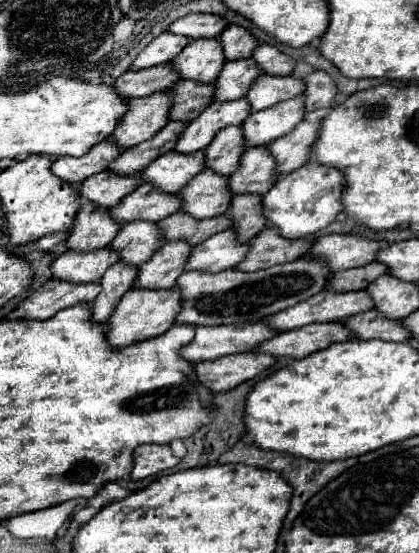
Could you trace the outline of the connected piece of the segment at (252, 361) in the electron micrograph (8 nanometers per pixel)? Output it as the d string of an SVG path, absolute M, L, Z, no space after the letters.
M260 352L232 354L208 362L198 362L196 376L212 392L226 392L246 380L256 378L260 372L264 372L274 364L276 358L270 354L260 354Z

